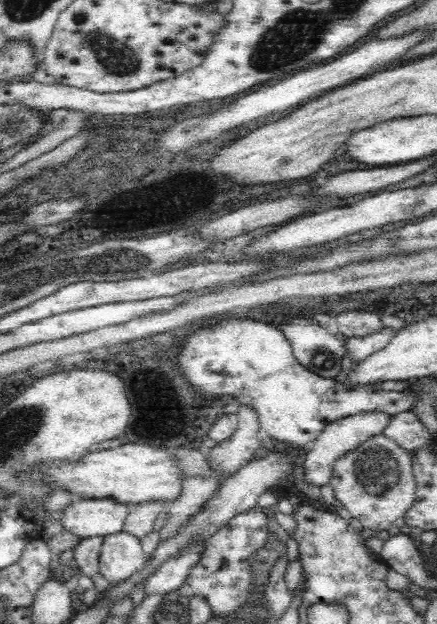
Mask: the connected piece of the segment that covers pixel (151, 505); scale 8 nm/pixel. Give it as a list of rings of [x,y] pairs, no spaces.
[[[157,501],[132,504],[128,507],[129,514],[125,519],[123,531],[141,540],[155,532],[153,529],[155,518],[159,512],[167,509],[167,504],[163,501]]]

